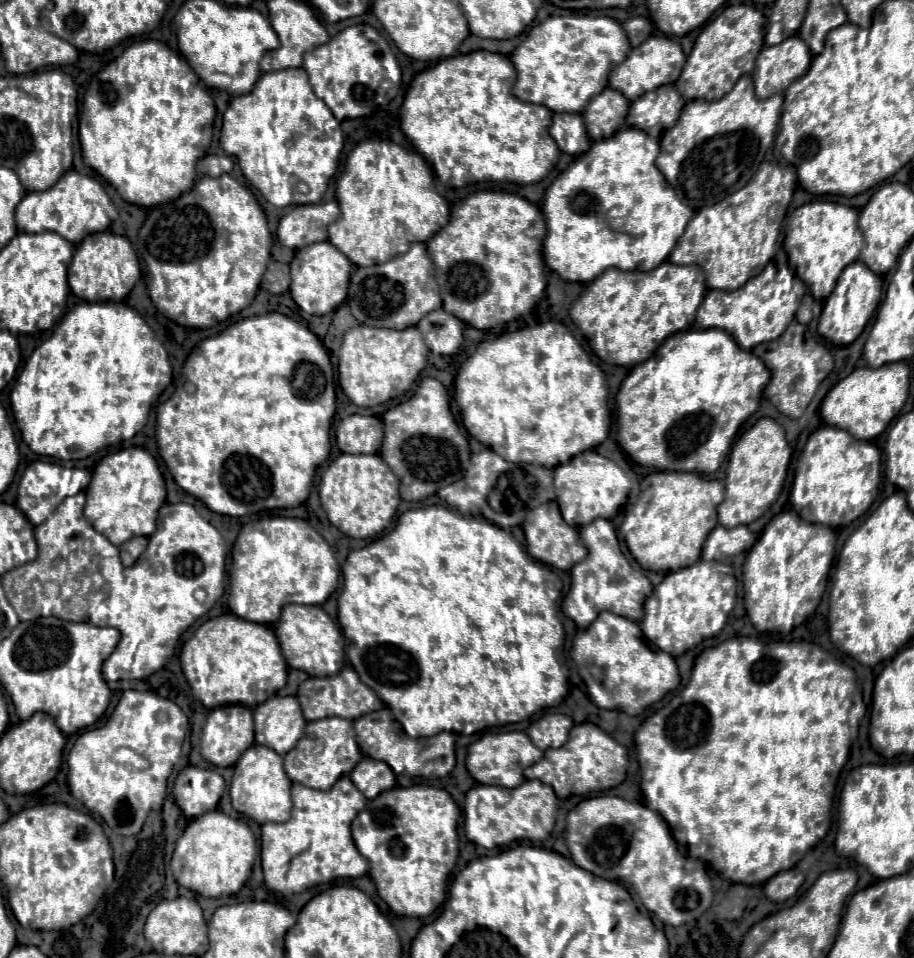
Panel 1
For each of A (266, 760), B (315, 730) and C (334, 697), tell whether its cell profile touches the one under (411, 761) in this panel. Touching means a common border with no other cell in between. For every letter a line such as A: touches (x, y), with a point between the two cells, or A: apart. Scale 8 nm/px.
A: apart
B: touches (356, 739)
C: touches (369, 713)

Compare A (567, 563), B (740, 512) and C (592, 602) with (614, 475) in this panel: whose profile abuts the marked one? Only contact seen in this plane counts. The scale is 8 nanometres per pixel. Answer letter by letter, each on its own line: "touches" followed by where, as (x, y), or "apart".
A: touches (562, 515)
B: apart
C: touches (595, 519)

